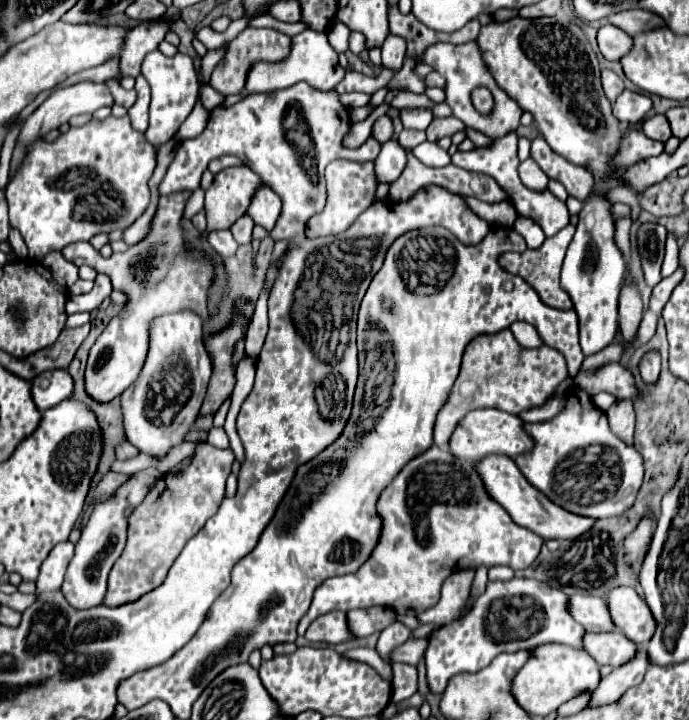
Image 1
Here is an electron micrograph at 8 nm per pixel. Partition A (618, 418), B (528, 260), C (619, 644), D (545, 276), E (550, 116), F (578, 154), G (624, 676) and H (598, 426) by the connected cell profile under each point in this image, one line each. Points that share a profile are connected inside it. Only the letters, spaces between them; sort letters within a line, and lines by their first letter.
A
B D
C
E F
G
H

